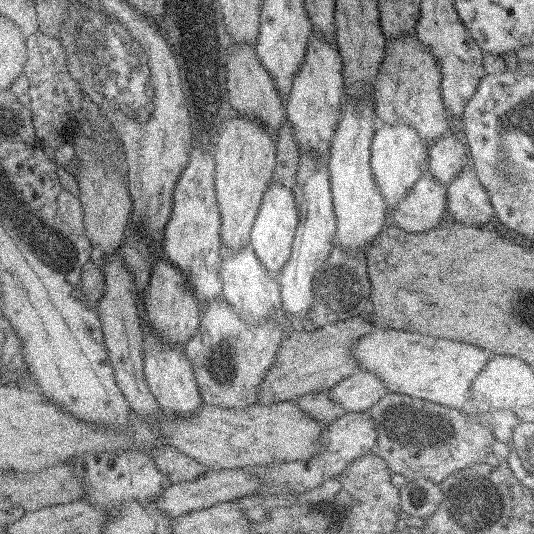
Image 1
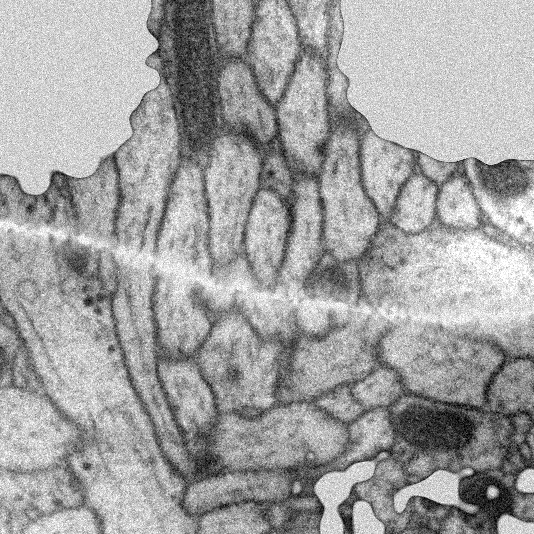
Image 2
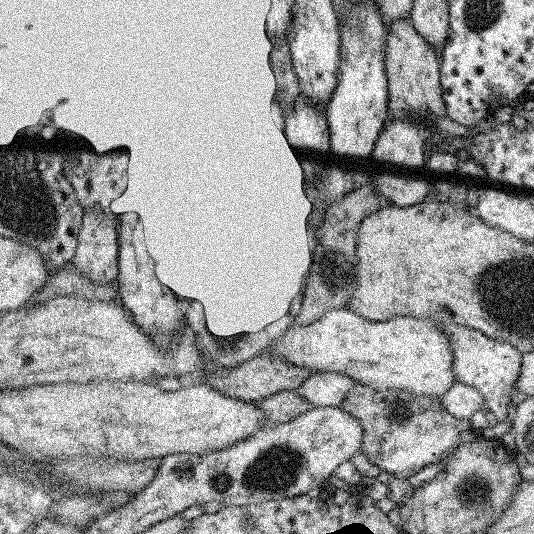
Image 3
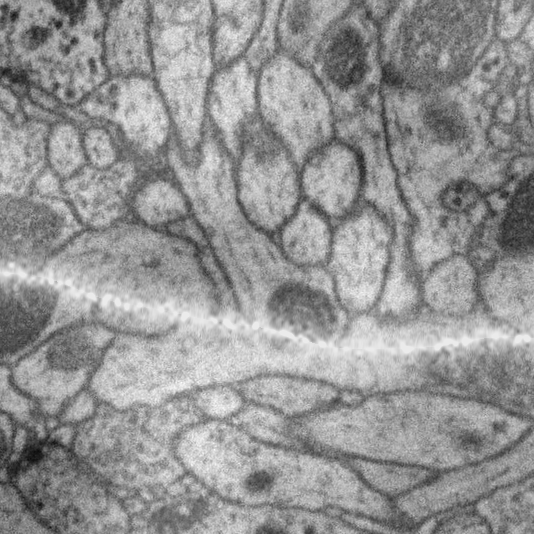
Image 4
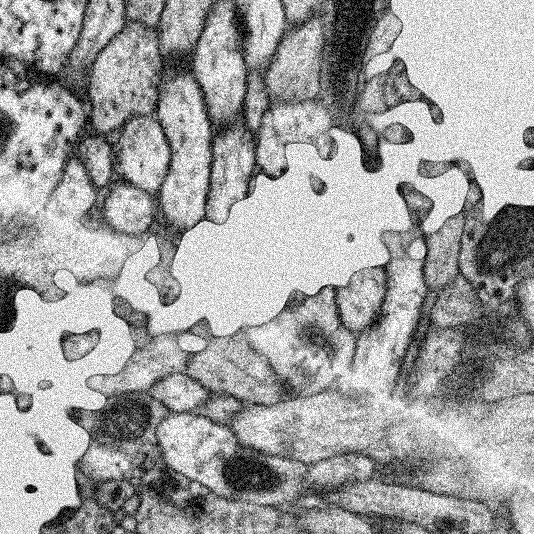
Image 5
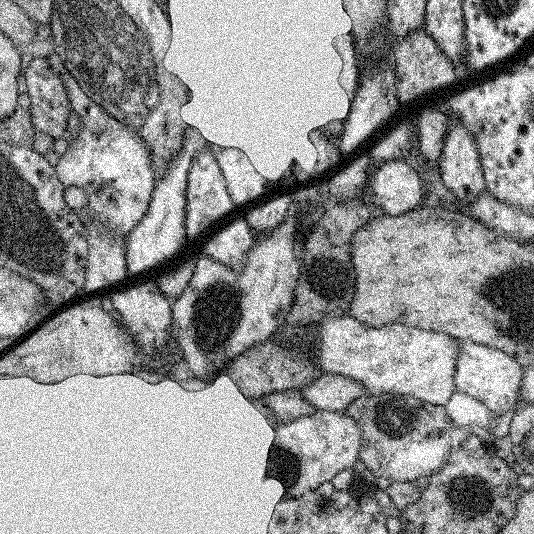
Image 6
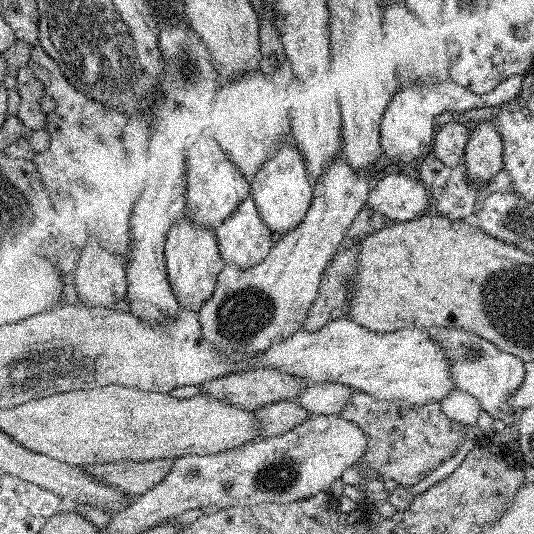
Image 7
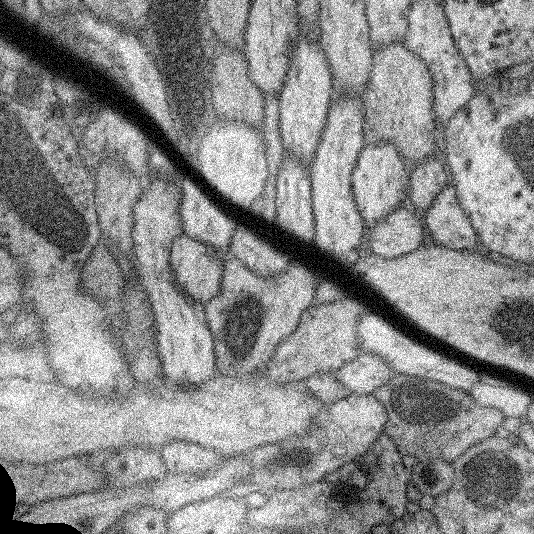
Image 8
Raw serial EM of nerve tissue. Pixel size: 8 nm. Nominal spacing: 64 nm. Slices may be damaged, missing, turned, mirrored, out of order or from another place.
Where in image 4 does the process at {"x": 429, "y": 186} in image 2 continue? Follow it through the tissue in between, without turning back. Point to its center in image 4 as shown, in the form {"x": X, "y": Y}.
{"x": 157, "y": 203}

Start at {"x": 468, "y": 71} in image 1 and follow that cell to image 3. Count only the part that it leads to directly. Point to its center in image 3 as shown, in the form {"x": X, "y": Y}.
{"x": 431, "y": 18}

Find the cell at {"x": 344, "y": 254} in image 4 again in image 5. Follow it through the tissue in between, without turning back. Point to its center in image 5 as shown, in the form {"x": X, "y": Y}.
{"x": 358, "y": 290}

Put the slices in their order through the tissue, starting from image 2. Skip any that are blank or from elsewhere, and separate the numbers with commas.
2, 1, 8, 5, 6, 3, 7, 4

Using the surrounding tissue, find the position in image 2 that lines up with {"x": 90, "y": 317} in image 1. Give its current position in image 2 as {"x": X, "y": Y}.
{"x": 100, "y": 318}

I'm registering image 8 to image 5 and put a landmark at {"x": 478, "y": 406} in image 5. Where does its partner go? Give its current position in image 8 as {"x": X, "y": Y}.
{"x": 70, "y": 389}

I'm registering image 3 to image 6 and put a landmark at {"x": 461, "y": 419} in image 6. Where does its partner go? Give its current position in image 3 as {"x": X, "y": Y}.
{"x": 465, "y": 412}

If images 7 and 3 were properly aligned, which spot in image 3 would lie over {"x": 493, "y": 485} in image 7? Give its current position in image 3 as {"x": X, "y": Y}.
{"x": 486, "y": 479}

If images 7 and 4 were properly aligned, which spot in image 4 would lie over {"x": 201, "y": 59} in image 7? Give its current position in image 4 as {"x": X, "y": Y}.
{"x": 333, "y": 55}

